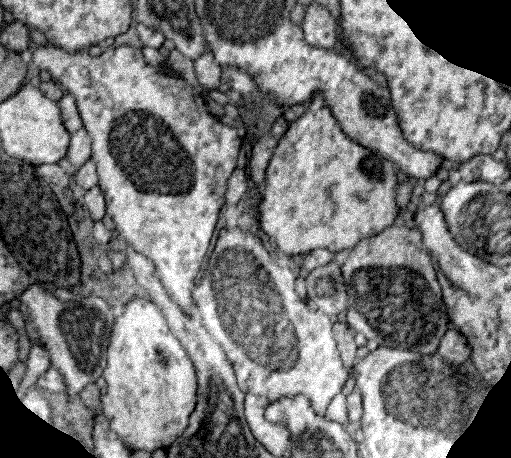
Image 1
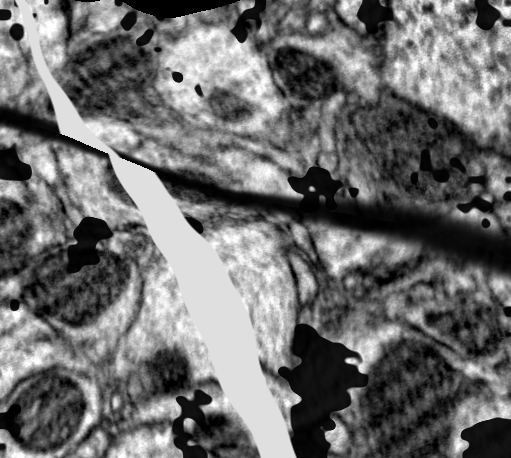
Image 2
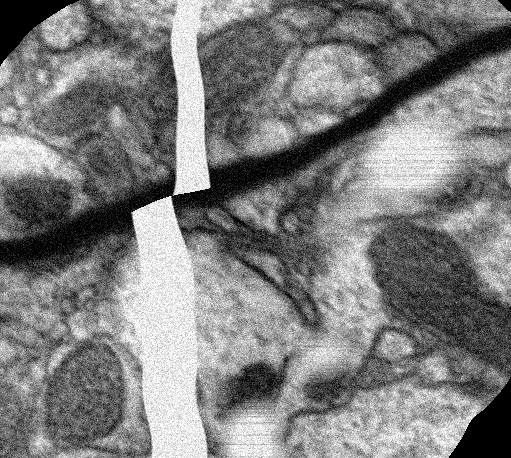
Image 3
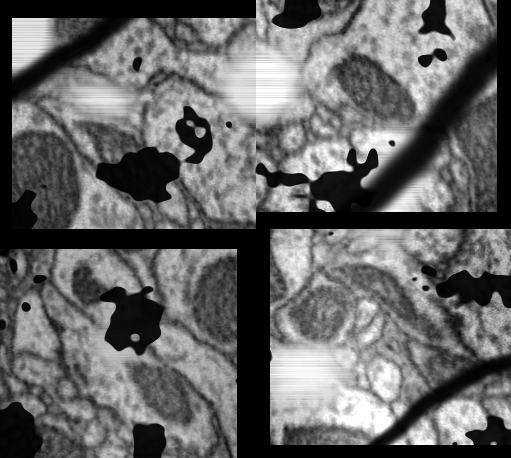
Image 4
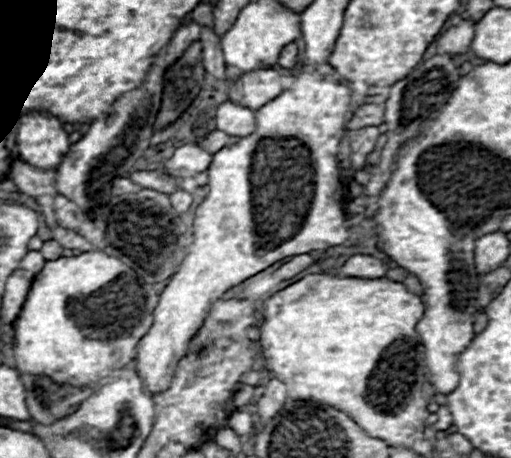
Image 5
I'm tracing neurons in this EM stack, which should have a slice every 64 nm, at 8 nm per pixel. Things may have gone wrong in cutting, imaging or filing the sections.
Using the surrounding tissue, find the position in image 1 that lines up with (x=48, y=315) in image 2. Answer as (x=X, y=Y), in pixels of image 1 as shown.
(x=436, y=299)

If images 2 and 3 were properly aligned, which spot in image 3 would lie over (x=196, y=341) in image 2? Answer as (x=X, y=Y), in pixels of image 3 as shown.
(x=255, y=350)

